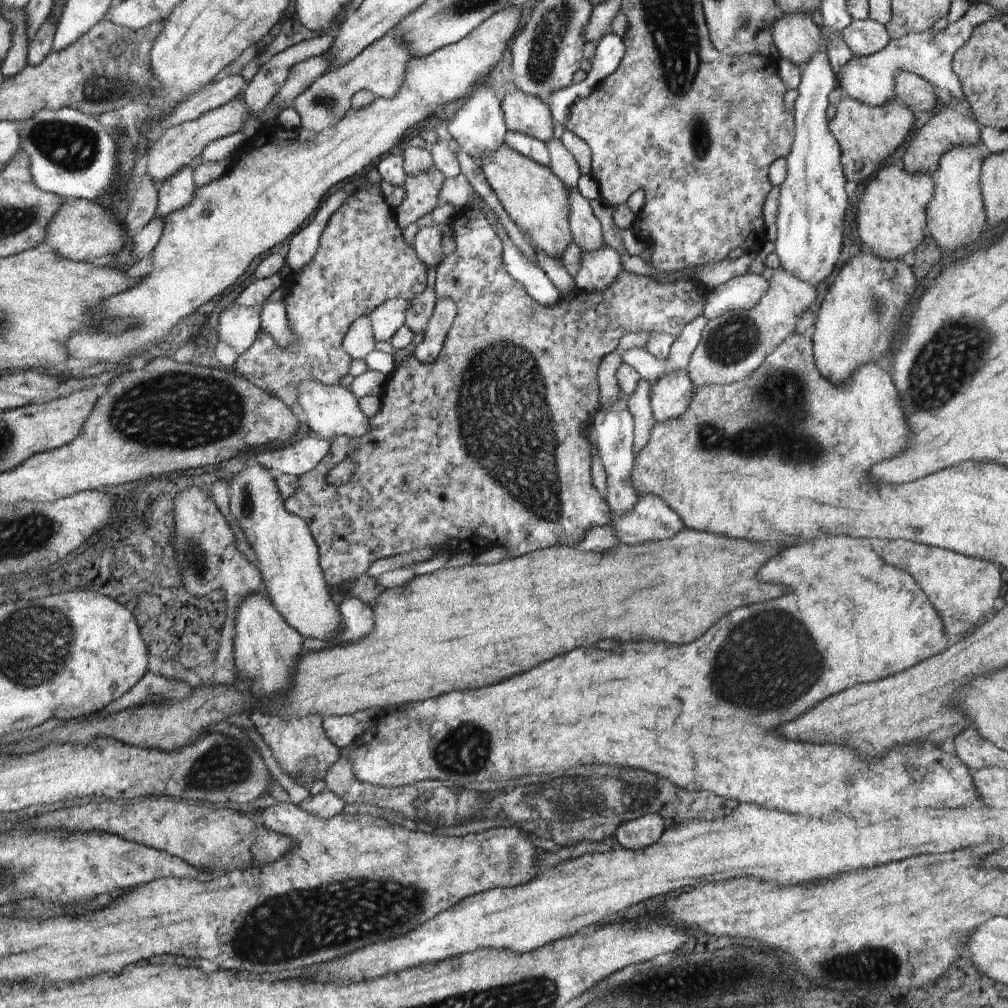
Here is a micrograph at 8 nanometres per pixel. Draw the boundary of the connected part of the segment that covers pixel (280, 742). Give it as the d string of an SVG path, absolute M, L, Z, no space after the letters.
M254 706L254 708L250 708L249 717L252 718L252 724L264 738L264 742L268 744L268 748L282 770L300 786L312 785L316 780L322 780L326 770L340 758L340 754L343 752L330 742L325 733L321 716L304 716L304 718L292 716L292 718L282 720L280 716L268 716L268 714L264 716Z

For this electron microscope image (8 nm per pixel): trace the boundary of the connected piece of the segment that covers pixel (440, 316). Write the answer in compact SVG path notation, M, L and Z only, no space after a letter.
M450 298L435 302L432 318L424 330L424 340L416 345L412 353L422 364L433 364L442 352L444 340L457 314L456 304Z

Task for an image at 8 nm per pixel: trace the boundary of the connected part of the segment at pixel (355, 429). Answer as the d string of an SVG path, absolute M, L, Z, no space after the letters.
M306 380L298 384L298 404L301 408L302 420L324 440L334 440L338 436L358 437L368 434L370 419L360 410L357 396L347 388L324 386L317 380Z

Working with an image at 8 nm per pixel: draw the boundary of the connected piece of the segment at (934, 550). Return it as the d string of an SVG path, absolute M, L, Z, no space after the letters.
M904 539L890 541L880 555L888 564L915 578L930 604L937 610L946 636L952 643L958 640L958 634L972 630L996 612L994 604L998 601L1002 578L993 562Z

